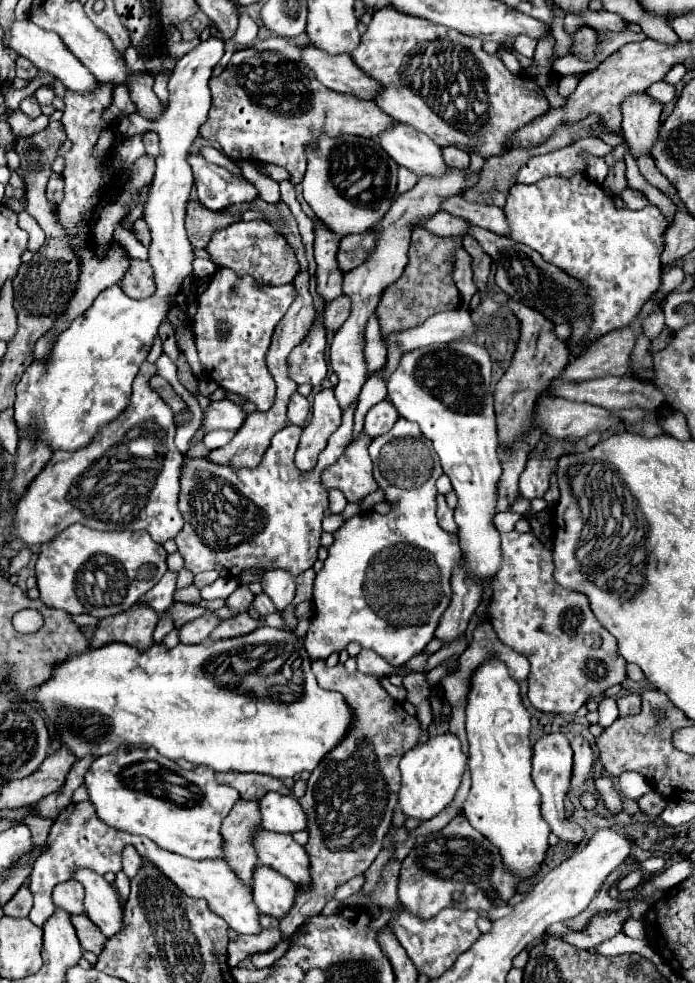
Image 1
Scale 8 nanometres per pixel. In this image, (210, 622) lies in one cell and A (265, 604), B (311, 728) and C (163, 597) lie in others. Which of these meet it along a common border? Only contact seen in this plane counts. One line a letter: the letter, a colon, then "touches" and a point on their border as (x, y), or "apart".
A: apart
B: touches (192, 643)
C: apart

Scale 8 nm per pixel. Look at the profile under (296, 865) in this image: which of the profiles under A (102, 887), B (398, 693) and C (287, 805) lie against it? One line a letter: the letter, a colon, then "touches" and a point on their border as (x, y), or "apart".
A: apart
B: apart
C: touches (275, 831)

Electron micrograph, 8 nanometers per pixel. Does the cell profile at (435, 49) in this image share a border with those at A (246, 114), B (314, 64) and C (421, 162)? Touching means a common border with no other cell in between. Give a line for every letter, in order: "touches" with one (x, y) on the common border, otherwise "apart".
A: touches (383, 111)
B: touches (366, 74)
C: touches (420, 132)

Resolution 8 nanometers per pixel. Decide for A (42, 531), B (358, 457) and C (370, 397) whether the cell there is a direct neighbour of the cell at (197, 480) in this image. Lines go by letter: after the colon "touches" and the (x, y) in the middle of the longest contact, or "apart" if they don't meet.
A: touches (177, 498)
B: touches (330, 465)
C: touches (354, 420)

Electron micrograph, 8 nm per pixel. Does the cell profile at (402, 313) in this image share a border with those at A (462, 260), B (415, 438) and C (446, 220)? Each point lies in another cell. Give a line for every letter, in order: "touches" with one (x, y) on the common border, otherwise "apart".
A: touches (452, 275)
B: apart
C: touches (435, 234)

